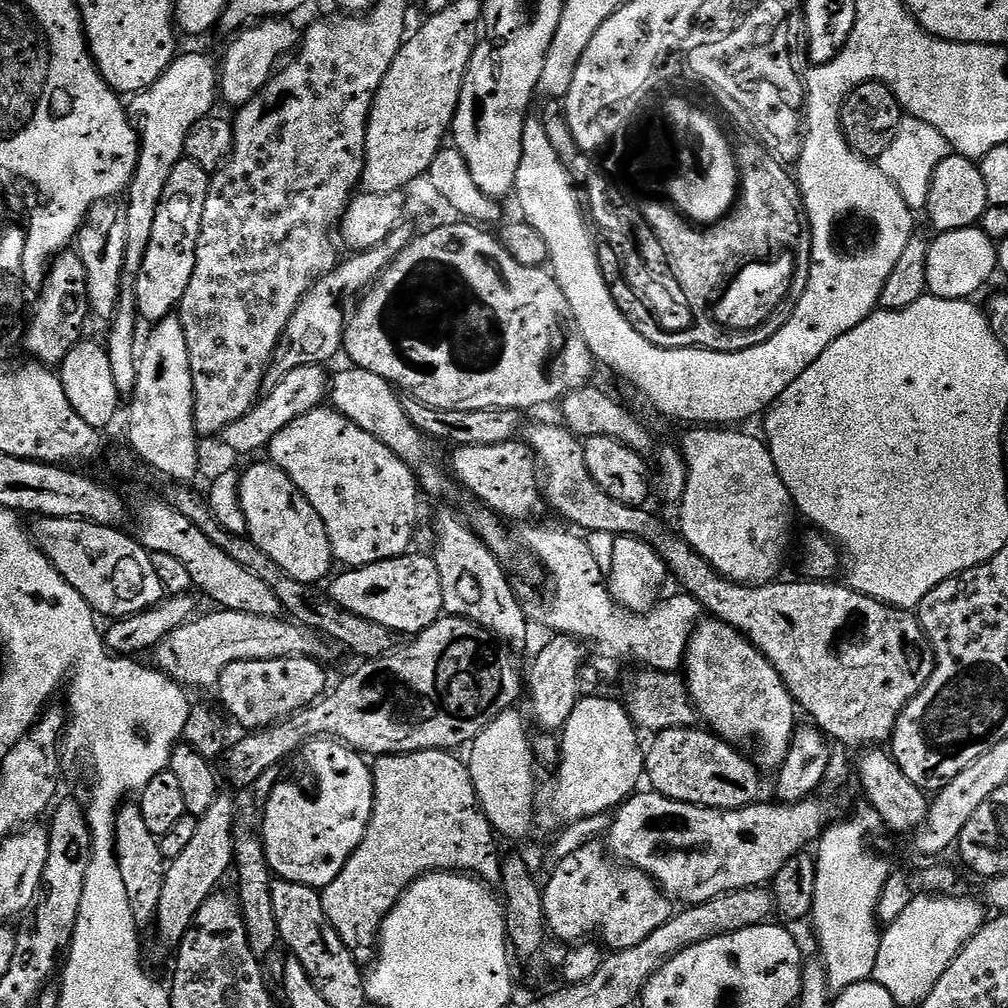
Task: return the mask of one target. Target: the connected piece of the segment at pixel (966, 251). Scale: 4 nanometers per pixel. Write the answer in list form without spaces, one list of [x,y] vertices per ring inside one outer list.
[[[983,227],[963,228],[953,232],[937,235],[931,241],[928,250],[927,289],[931,295],[943,300],[967,300],[975,297],[975,292],[980,292],[992,280],[992,275],[998,272],[998,244]]]

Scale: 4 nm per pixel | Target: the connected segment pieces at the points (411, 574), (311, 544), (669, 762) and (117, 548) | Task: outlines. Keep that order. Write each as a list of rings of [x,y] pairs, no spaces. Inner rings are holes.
[[[409,550],[404,553],[403,556],[398,558],[386,558],[382,562],[374,562],[370,566],[362,566],[361,568],[348,568],[344,570],[341,576],[333,575],[331,577],[332,585],[326,588],[329,596],[338,606],[342,606],[344,610],[350,610],[352,614],[358,614],[360,618],[370,618],[370,622],[378,622],[378,626],[386,626],[390,630],[394,630],[398,634],[403,634],[405,632],[405,637],[414,638],[422,630],[426,630],[433,624],[435,620],[439,620],[441,616],[445,615],[444,611],[444,590],[442,588],[442,574],[438,572],[438,566],[436,565],[435,559],[431,555],[423,556],[422,553],[416,552],[417,550]]]
[[[271,462],[254,465],[240,482],[240,505],[246,514],[248,539],[266,550],[290,578],[316,586],[333,571],[332,542],[322,518],[281,468]]]
[[[671,728],[655,733],[652,745],[647,745],[644,771],[651,791],[660,792],[666,798],[696,804],[699,808],[734,810],[757,803],[760,796],[761,769],[743,756],[739,747],[721,740],[711,730]]]
[[[41,516],[33,521],[30,531],[37,548],[44,551],[62,578],[82,594],[93,613],[101,617],[127,618],[153,608],[164,599],[166,593],[162,582],[158,582],[158,574],[154,574],[154,562],[148,549],[139,539],[132,537],[131,540],[126,533],[120,532],[124,530],[119,527],[53,516]]]

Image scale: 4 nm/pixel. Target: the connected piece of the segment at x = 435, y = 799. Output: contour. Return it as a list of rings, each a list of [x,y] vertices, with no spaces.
[[[448,750],[404,752],[401,756],[378,756],[371,765],[376,802],[366,834],[346,862],[342,874],[321,892],[326,918],[352,952],[363,954],[377,947],[380,927],[400,897],[421,876],[430,872],[463,872],[496,886],[502,880],[502,855],[496,849],[497,833],[480,805],[468,765]]]

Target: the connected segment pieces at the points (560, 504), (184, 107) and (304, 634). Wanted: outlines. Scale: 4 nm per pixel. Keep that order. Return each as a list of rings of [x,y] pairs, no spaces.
[[[540,424],[526,437],[542,465],[542,488],[551,508],[553,506],[556,511],[561,512],[569,520],[569,525],[577,524],[572,526],[577,529],[585,528],[580,529],[585,533],[602,531],[615,537],[636,536],[655,547],[664,560],[671,579],[676,579],[684,587],[681,589],[687,595],[693,596],[705,613],[724,620],[748,637],[768,657],[796,704],[812,715],[811,723],[831,737],[837,745],[854,750],[865,746],[884,746],[891,741],[896,720],[902,710],[924,689],[936,669],[936,651],[932,649],[919,619],[911,611],[889,608],[882,601],[855,592],[851,586],[843,583],[773,582],[754,585],[736,584],[728,580],[718,570],[714,570],[714,566],[710,566],[710,562],[706,562],[706,558],[702,558],[702,554],[694,551],[675,531],[668,532],[669,525],[659,515],[651,516],[647,507],[623,504],[610,498],[610,494],[606,494],[606,490],[594,480],[588,469],[581,437],[557,424]]]
[[[188,52],[177,55],[170,67],[160,75],[158,82],[151,84],[145,92],[137,92],[131,97],[132,105],[126,111],[132,126],[140,138],[140,157],[136,163],[136,172],[132,183],[126,189],[128,196],[128,249],[124,259],[124,273],[120,283],[120,304],[115,316],[111,317],[112,329],[106,340],[114,382],[121,394],[136,391],[138,369],[138,340],[136,344],[136,281],[141,272],[144,255],[147,253],[151,234],[154,230],[155,216],[163,203],[163,194],[171,180],[171,172],[180,160],[185,159],[186,138],[190,130],[203,116],[213,115],[212,108],[218,101],[218,64],[200,52]]]
[[[227,610],[212,611],[216,612],[210,613],[209,616],[200,614],[189,620],[154,649],[157,660],[155,663],[159,671],[189,689],[215,689],[219,685],[222,670],[226,670],[226,666],[234,662],[277,660],[287,656],[312,658],[317,655],[316,651],[320,648],[321,637],[291,618],[255,616]]]

